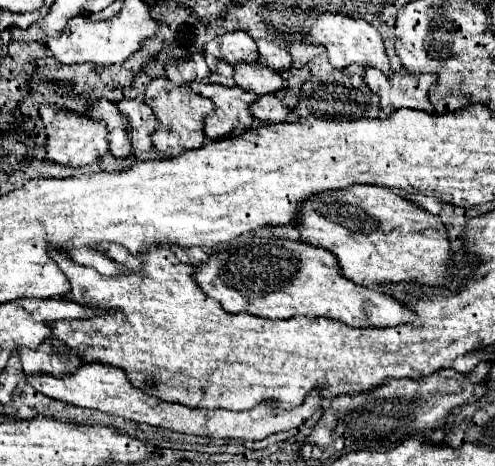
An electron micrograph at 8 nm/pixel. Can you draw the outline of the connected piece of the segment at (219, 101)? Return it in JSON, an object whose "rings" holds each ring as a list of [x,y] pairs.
{"rings":[[[195,84],[195,90],[215,104],[215,114],[205,122],[205,136],[217,140],[251,128],[253,118],[249,106],[257,100],[255,94],[247,94],[237,86],[225,88],[219,84]]]}

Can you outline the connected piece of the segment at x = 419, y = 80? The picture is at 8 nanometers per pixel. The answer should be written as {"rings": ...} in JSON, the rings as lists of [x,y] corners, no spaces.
{"rings":[[[365,68],[365,82],[381,98],[381,108],[385,114],[393,114],[399,108],[437,114],[429,102],[429,88],[437,82],[435,74],[403,76],[393,72],[391,76],[385,76],[377,68]]]}

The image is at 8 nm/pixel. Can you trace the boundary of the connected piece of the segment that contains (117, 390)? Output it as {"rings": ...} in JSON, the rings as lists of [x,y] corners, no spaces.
{"rings":[[[85,364],[79,368],[79,372],[65,374],[63,378],[43,374],[43,376],[27,376],[27,380],[35,390],[39,390],[55,400],[73,404],[73,406],[101,410],[105,414],[121,416],[121,418],[133,420],[137,424],[147,424],[147,426],[165,428],[165,430],[173,430],[173,432],[211,436],[211,438],[233,438],[233,440],[241,440],[241,442],[255,442],[255,440],[263,440],[275,432],[297,428],[305,420],[309,420],[315,412],[321,412],[321,408],[323,408],[323,394],[321,394],[321,390],[315,388],[307,394],[305,402],[301,406],[297,406],[295,410],[283,410],[273,400],[261,402],[247,412],[195,410],[195,408],[189,408],[189,406],[183,406],[177,402],[165,402],[165,400],[145,392],[143,388],[133,386],[131,380],[127,378],[127,374],[123,374],[123,370],[109,366],[109,364]]]}

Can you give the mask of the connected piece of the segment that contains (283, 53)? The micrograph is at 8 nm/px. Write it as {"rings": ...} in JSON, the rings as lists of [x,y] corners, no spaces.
{"rings":[[[259,40],[257,46],[259,46],[259,62],[263,66],[271,68],[277,74],[287,72],[291,68],[291,54],[285,48],[279,48],[267,40]]]}

